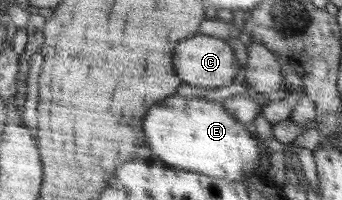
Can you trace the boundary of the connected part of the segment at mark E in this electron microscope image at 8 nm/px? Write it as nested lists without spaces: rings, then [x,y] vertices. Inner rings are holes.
[[[170,96],[170,100],[162,100],[154,112],[146,118],[146,132],[150,132],[150,146],[154,148],[154,159],[164,162],[174,168],[182,168],[200,176],[217,178],[228,182],[240,182],[248,174],[254,174],[258,168],[258,144],[246,130],[246,126],[234,119],[228,113],[223,104],[214,104],[208,98],[184,98],[182,96]]]

